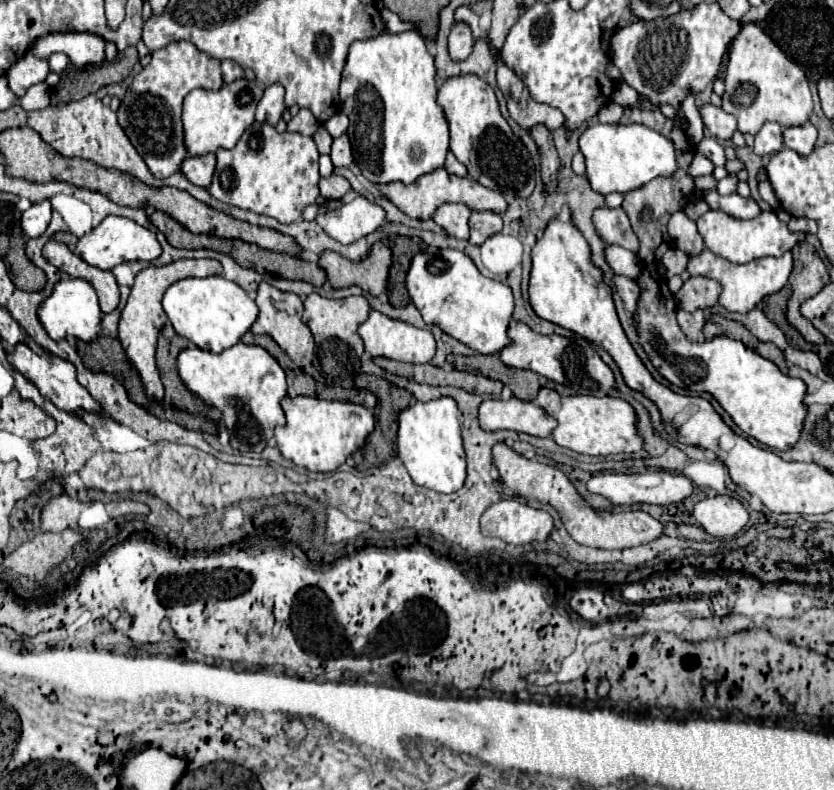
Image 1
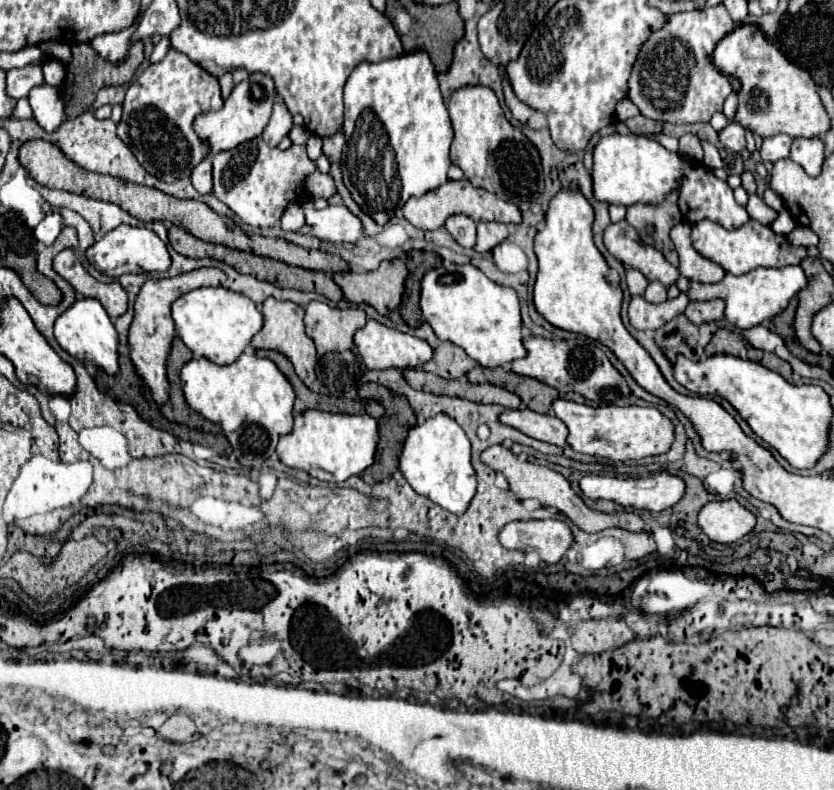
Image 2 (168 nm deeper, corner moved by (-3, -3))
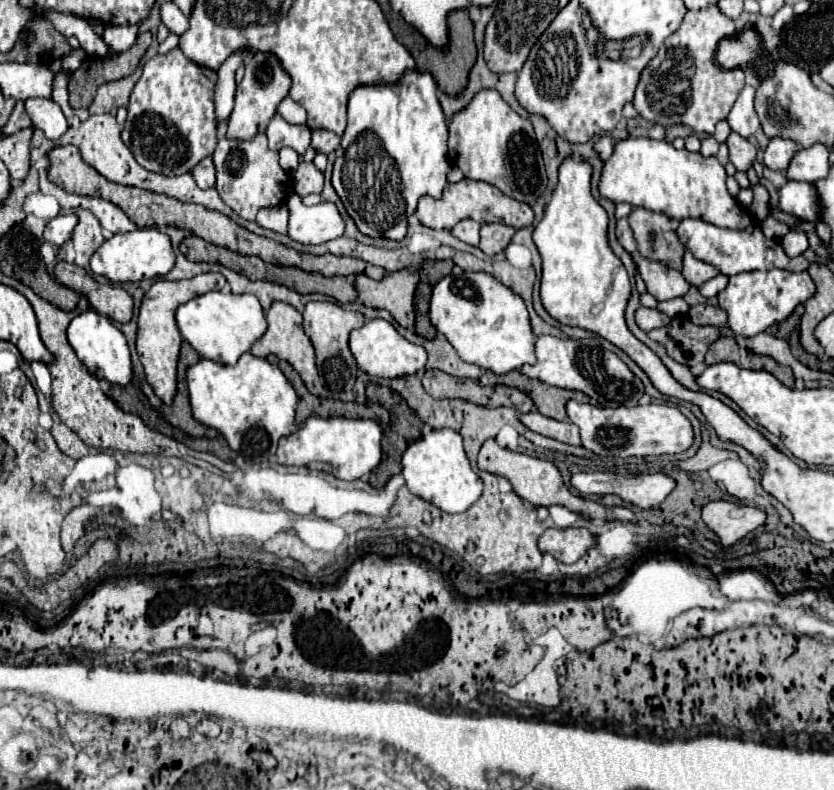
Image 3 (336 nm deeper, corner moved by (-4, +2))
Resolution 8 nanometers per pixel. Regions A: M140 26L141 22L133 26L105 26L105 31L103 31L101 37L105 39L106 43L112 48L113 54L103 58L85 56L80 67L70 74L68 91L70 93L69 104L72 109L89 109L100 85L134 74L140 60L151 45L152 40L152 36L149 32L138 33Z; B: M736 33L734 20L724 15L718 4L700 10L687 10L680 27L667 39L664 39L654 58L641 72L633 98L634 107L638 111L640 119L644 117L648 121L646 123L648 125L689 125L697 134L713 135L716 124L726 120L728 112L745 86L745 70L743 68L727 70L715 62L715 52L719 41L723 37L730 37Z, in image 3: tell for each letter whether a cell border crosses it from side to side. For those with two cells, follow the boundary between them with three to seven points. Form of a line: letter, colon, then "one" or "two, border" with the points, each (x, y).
A: two, border (139, 34), (128, 48), (113, 54)
B: one

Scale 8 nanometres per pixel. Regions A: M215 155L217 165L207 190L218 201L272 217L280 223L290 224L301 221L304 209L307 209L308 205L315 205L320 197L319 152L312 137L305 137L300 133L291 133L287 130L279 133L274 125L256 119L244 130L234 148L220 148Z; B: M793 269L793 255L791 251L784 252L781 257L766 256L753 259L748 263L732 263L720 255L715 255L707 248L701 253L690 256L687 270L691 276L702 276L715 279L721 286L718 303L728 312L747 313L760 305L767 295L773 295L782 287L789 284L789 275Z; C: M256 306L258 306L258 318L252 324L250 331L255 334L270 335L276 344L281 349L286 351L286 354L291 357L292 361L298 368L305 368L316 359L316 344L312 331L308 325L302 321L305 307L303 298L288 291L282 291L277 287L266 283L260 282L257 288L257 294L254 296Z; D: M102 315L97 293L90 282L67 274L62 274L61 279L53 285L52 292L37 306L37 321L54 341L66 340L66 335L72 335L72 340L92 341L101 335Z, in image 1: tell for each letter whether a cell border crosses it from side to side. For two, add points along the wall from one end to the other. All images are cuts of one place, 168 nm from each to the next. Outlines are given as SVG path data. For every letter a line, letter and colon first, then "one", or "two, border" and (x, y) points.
A: one
B: one
C: one
D: one

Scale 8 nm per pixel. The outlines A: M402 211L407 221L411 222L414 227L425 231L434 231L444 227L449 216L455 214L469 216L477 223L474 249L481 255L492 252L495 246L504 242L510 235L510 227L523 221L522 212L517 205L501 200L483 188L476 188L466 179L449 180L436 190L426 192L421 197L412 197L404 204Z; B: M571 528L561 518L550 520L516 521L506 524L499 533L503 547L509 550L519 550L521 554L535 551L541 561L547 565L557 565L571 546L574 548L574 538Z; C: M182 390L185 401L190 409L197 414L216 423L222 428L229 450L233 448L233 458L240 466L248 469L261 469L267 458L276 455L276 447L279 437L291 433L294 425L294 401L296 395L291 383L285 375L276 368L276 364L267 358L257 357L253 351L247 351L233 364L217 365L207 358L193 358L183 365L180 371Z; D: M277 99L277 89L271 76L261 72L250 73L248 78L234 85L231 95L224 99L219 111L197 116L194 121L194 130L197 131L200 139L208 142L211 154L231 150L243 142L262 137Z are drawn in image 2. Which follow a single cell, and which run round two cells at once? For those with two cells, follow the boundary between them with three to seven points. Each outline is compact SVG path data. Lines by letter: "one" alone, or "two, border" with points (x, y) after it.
A: two, border (477, 223), (479, 221), (499, 221), (509, 227)
B: one
C: one
D: one

